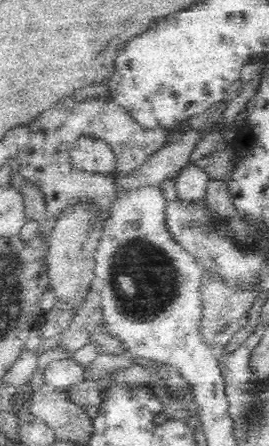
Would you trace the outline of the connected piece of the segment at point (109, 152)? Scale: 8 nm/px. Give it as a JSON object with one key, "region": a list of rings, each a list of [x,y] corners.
{"region":[[[81,135],[67,152],[73,165],[89,172],[113,175],[115,153],[111,145],[93,135]]]}

